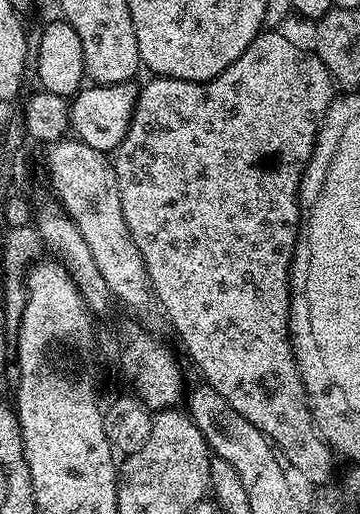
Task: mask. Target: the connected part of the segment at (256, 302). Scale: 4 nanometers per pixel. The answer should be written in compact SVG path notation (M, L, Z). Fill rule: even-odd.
M270 28L261 34L257 34L252 40L252 44L248 44L248 48L243 54L237 58L234 63L228 68L224 68L224 72L220 72L208 82L189 82L188 80L180 80L179 78L160 78L157 76L151 77L151 82L141 83L138 99L136 100L136 108L132 112L132 120L128 124L128 132L124 136L124 140L118 145L117 150L113 151L112 161L114 163L114 175L116 176L116 184L120 192L120 208L124 208L124 220L128 224L128 232L132 236L132 240L136 240L136 248L140 248L140 252L144 256L144 264L148 268L148 276L150 277L150 287L154 290L154 296L157 305L162 306L164 313L170 317L170 322L174 325L174 330L178 333L178 338L182 341L182 346L186 349L186 354L192 361L198 365L198 370L203 374L205 385L216 388L216 392L220 392L220 396L224 396L224 400L228 400L228 404L232 404L232 408L236 408L236 412L240 412L240 416L244 416L244 420L248 420L248 424L252 424L260 433L266 435L271 443L280 451L281 457L288 463L291 471L299 470L308 481L314 486L322 486L325 482L333 483L336 478L336 470L334 474L334 458L336 459L335 451L327 446L321 434L318 433L314 425L314 416L310 408L310 399L308 397L307 383L302 383L302 374L300 364L294 358L294 345L290 342L292 333L292 323L290 321L290 261L294 259L294 247L298 245L298 236L300 233L300 191L302 190L302 176L306 172L306 166L310 162L310 157L316 153L316 143L318 140L318 131L322 128L322 121L328 112L331 102L336 97L336 89L334 90L334 82L330 79L330 70L317 58L314 54L309 54L306 50L301 50L296 43L290 38L285 38L284 35L278 34L277 29Z

